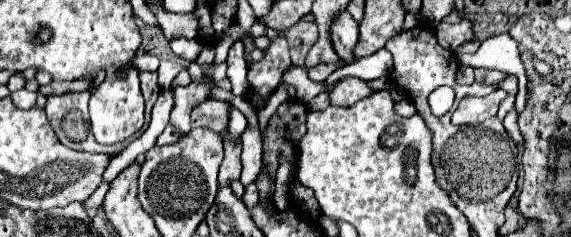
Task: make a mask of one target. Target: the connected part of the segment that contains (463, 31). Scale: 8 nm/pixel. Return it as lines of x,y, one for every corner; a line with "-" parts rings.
461,20
459,24
445,24
441,22
435,30
435,36
437,36
437,42
443,46
443,48
449,48
449,50
457,50
461,44
473,40
473,28
467,20

